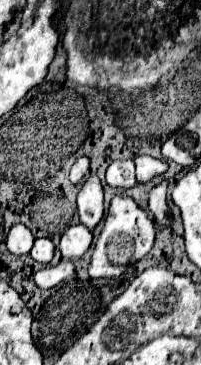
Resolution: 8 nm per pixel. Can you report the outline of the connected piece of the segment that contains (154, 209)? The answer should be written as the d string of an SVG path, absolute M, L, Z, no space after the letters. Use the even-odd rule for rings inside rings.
M163 180L161 184L157 184L151 192L149 192L149 210L155 216L155 222L159 226L167 226L171 224L171 214L165 202L165 192L167 192L167 180Z

